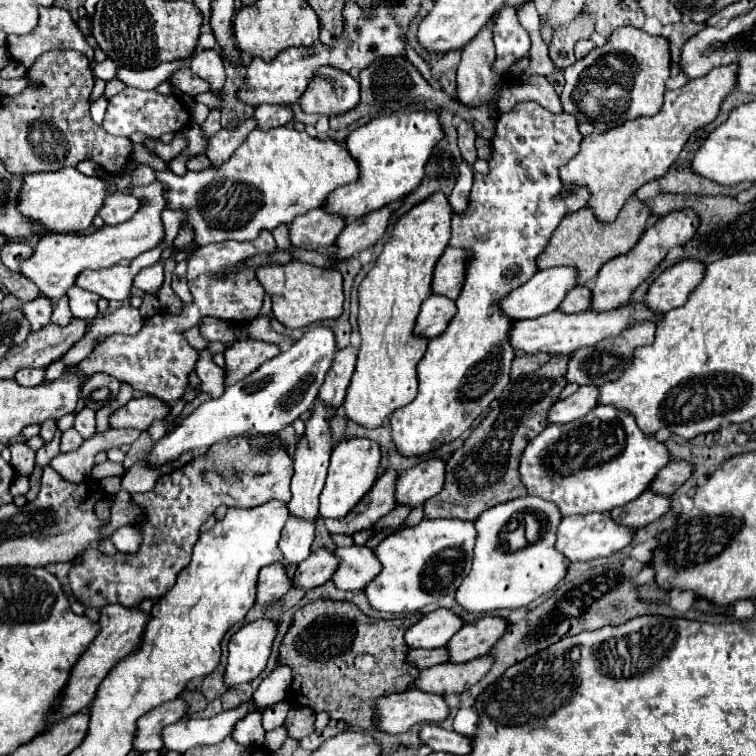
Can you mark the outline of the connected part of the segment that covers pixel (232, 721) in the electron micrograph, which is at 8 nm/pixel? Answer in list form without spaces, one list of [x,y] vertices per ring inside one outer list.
[[[253,700],[243,702],[241,706],[207,720],[181,720],[163,730],[165,748],[175,752],[187,752],[195,746],[215,746],[217,742],[229,738],[233,734],[235,724],[251,712],[259,712]]]

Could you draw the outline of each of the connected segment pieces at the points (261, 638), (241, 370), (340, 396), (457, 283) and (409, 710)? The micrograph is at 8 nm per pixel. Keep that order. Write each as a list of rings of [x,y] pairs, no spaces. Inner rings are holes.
[[[261,618],[245,624],[229,640],[229,658],[225,668],[225,682],[237,686],[257,678],[271,656],[273,640],[279,624],[269,618]]]
[[[251,338],[235,342],[229,350],[225,350],[225,388],[249,376],[263,362],[275,358],[277,354],[279,348],[273,344],[257,342]]]
[[[345,348],[335,354],[333,366],[329,368],[323,386],[319,388],[319,400],[325,402],[325,406],[339,408],[345,402],[347,386],[351,382],[351,374],[355,370],[355,360],[357,360],[357,350],[355,348]]]
[[[449,246],[435,266],[433,294],[443,294],[455,300],[461,294],[461,286],[465,284],[465,262],[467,260],[469,260],[467,250]]]
[[[417,688],[377,698],[375,710],[381,716],[377,728],[391,734],[407,732],[415,724],[437,724],[449,716],[445,698]]]

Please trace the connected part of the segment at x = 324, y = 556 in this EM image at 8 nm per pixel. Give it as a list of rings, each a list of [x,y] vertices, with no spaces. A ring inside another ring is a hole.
[[[319,548],[311,552],[309,558],[299,562],[297,572],[293,576],[293,586],[301,586],[305,590],[317,588],[333,578],[333,570],[337,570],[337,556],[329,548]]]

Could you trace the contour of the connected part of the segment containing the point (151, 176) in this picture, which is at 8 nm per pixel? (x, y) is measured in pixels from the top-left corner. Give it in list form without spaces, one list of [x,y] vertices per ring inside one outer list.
[[[139,166],[131,172],[131,186],[147,186],[155,180],[155,172],[149,166]]]

